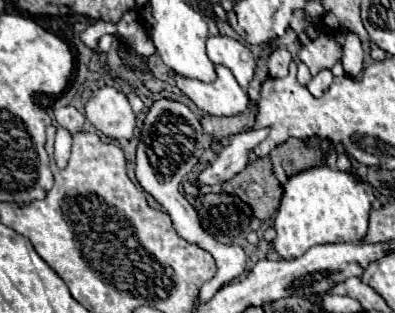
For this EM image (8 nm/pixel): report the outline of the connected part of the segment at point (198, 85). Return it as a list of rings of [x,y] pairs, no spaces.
[[[216,66],[214,82],[200,82],[172,72],[174,84],[206,114],[234,116],[248,108],[248,96],[226,66]]]

